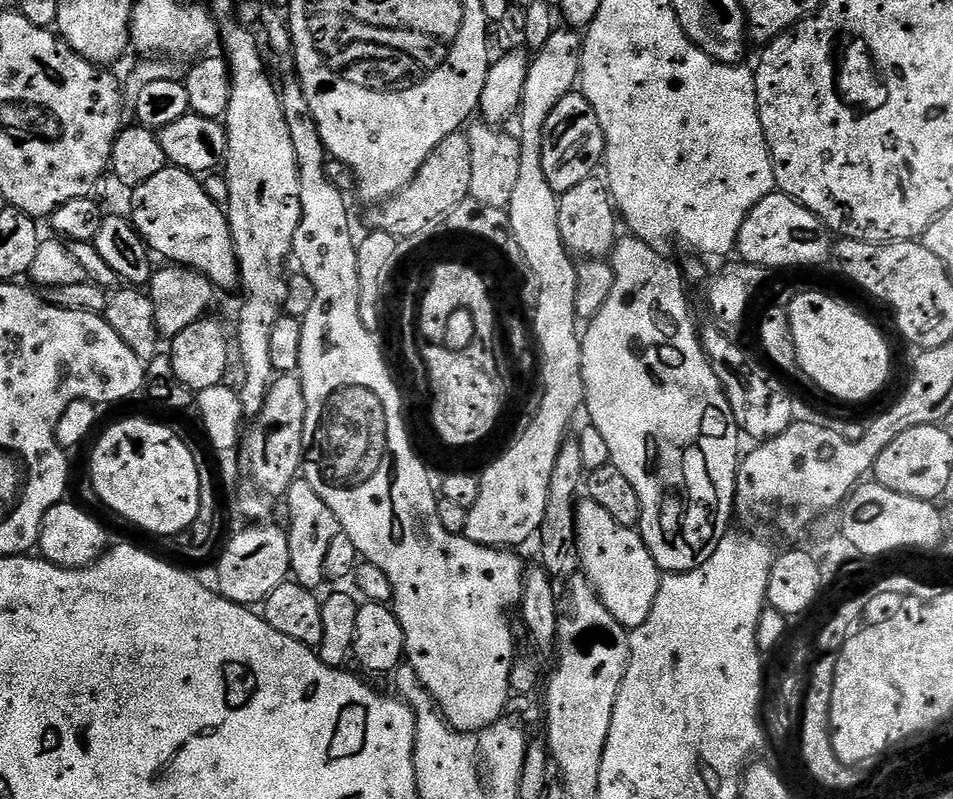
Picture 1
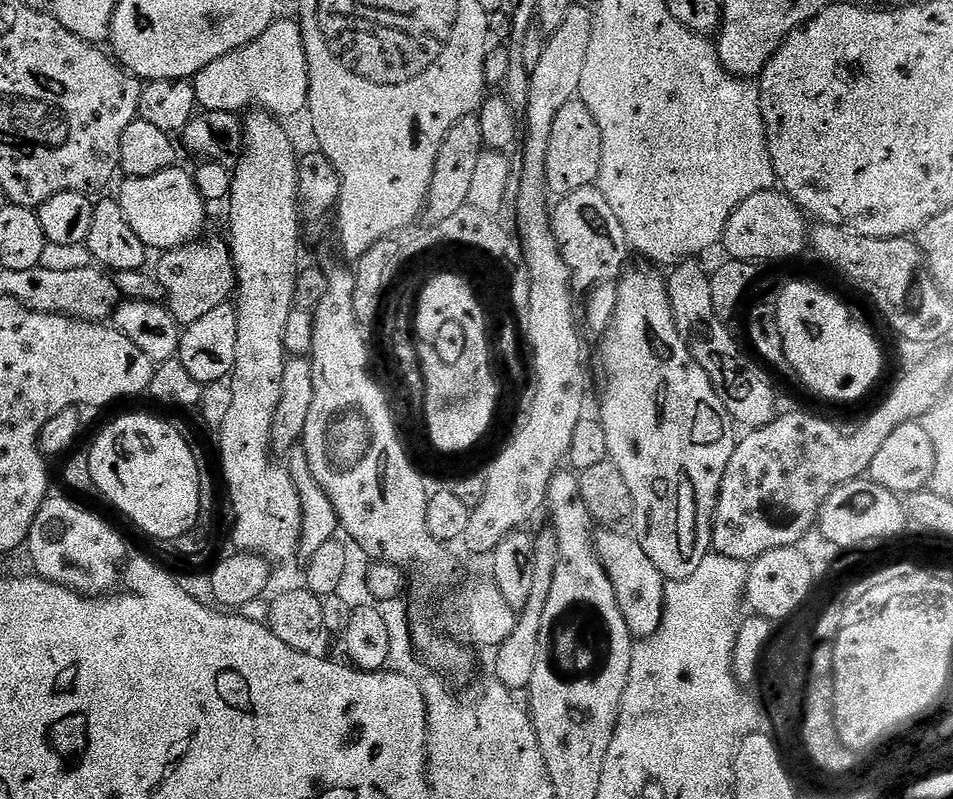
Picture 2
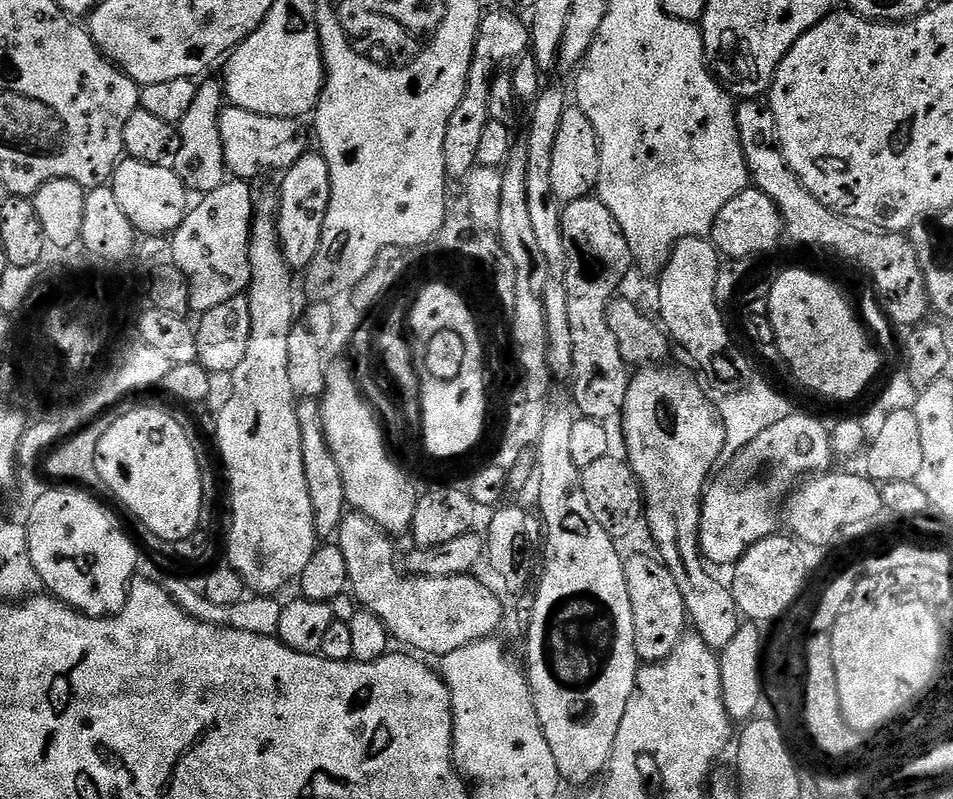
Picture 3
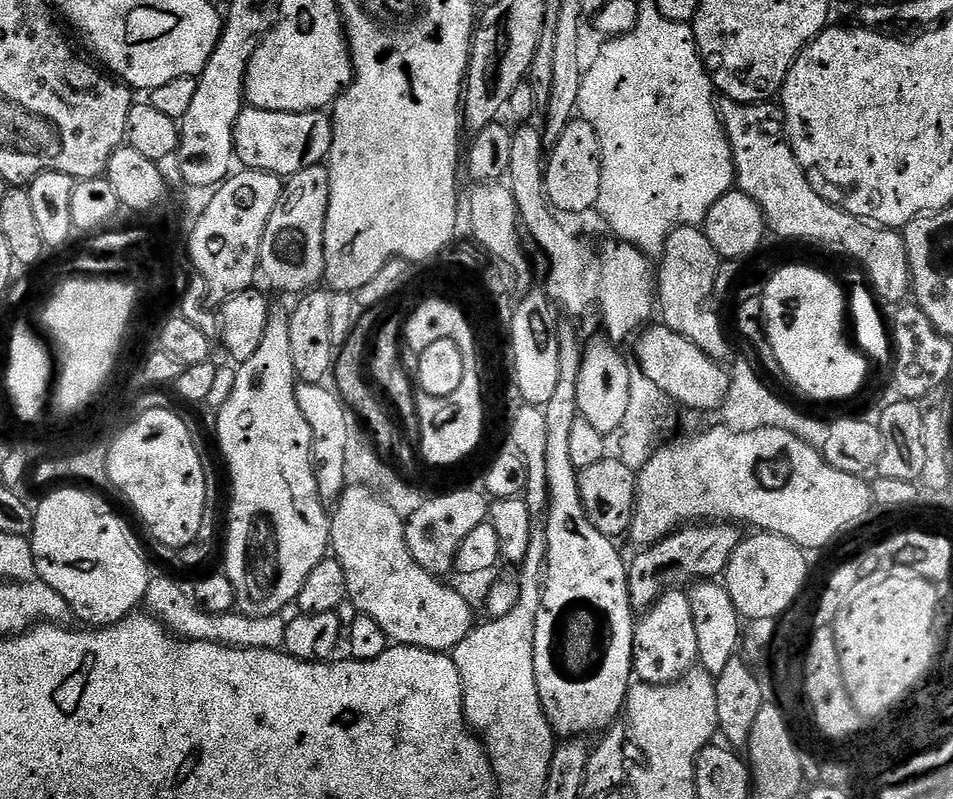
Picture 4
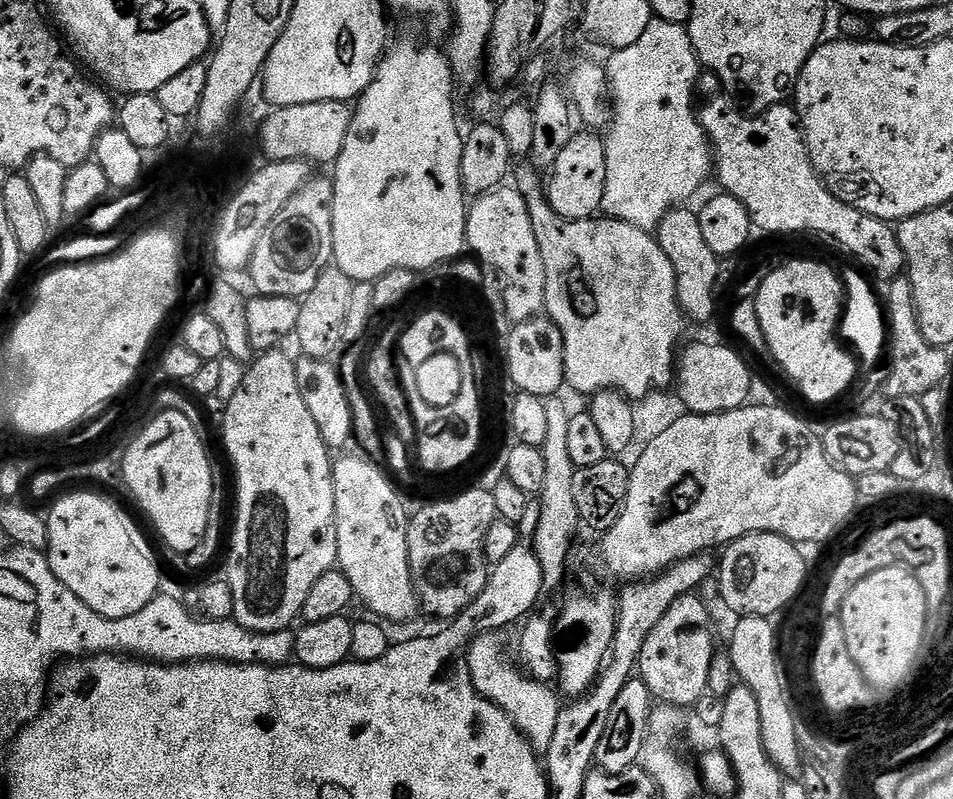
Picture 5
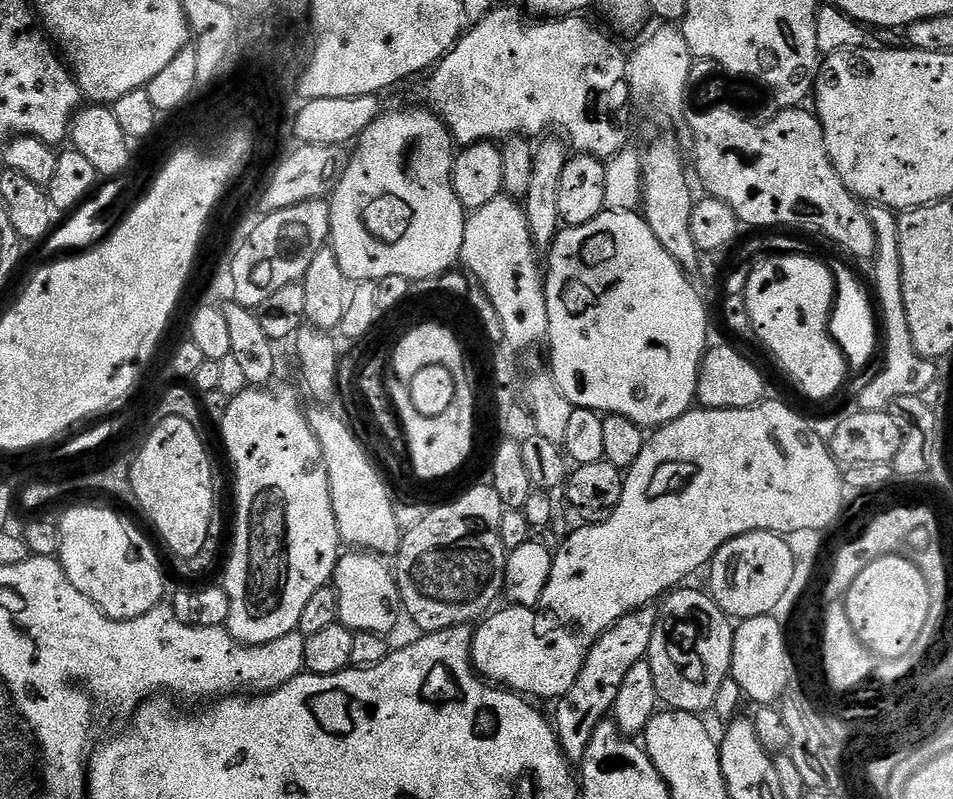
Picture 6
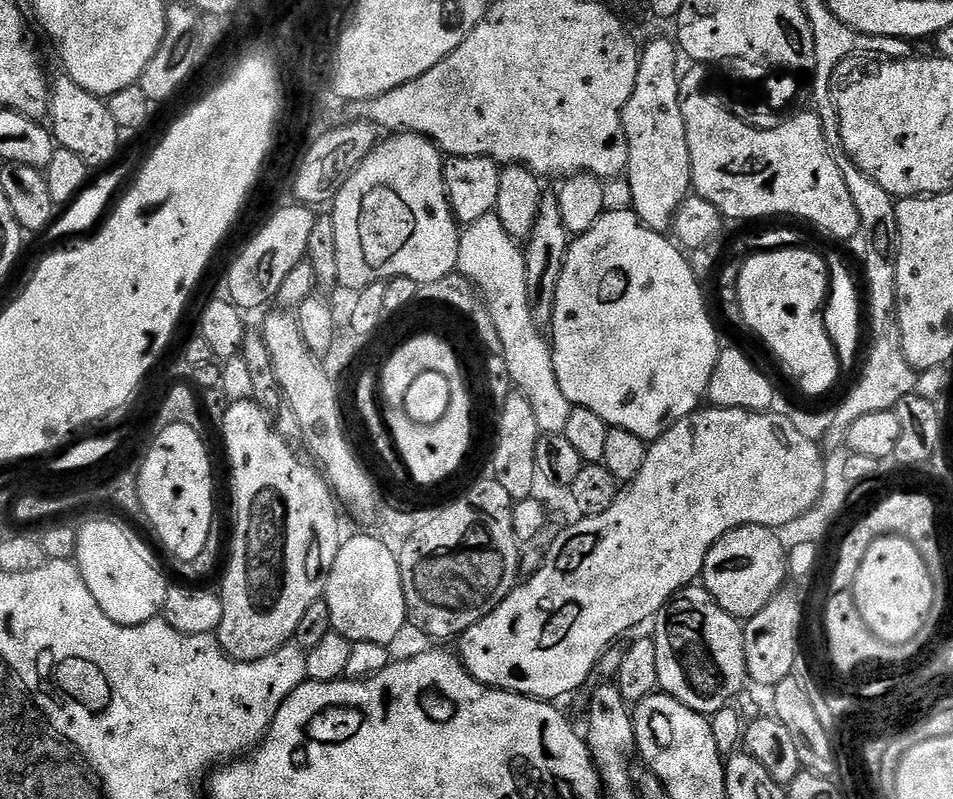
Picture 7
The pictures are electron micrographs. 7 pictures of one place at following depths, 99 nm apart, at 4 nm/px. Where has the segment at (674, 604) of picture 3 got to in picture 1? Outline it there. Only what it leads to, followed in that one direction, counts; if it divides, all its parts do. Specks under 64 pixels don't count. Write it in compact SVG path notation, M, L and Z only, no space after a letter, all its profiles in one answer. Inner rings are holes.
M581 499L576 507L576 544L579 571L592 584L602 606L629 630L642 626L654 610L662 573L636 528L621 526L598 502Z

